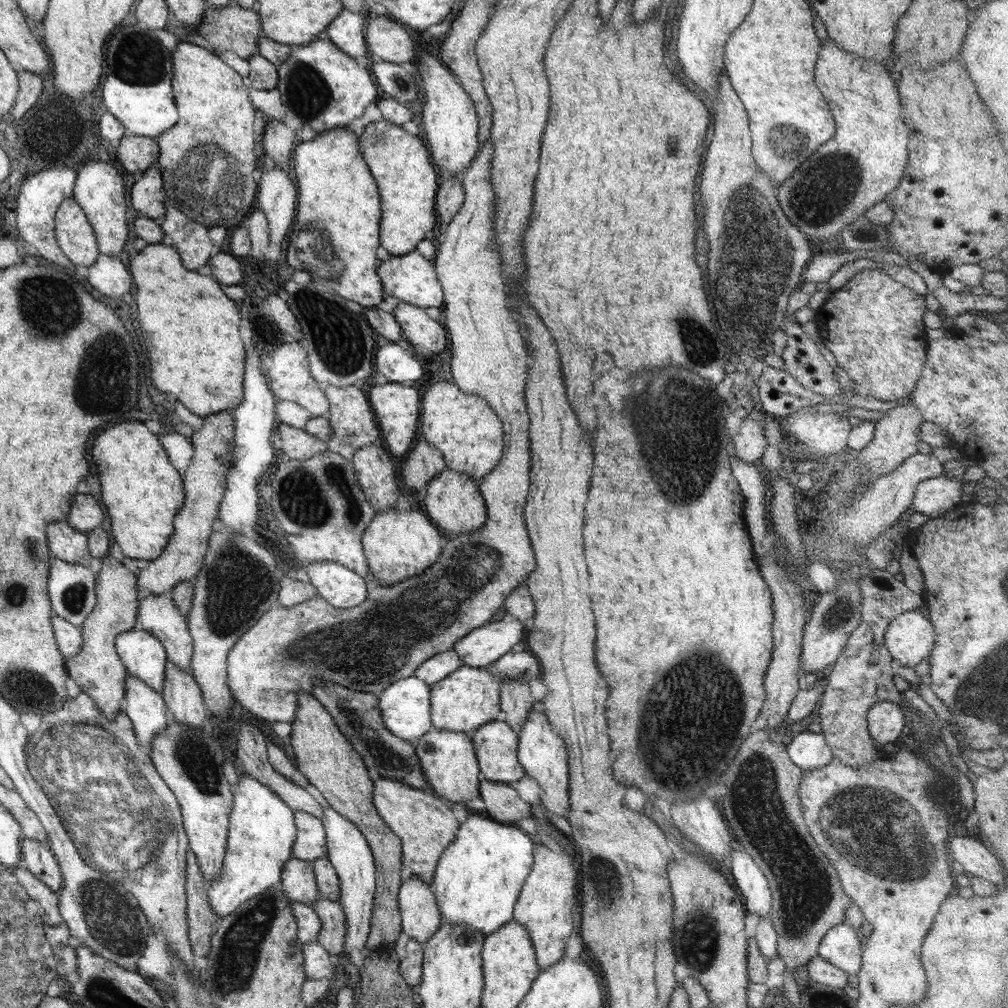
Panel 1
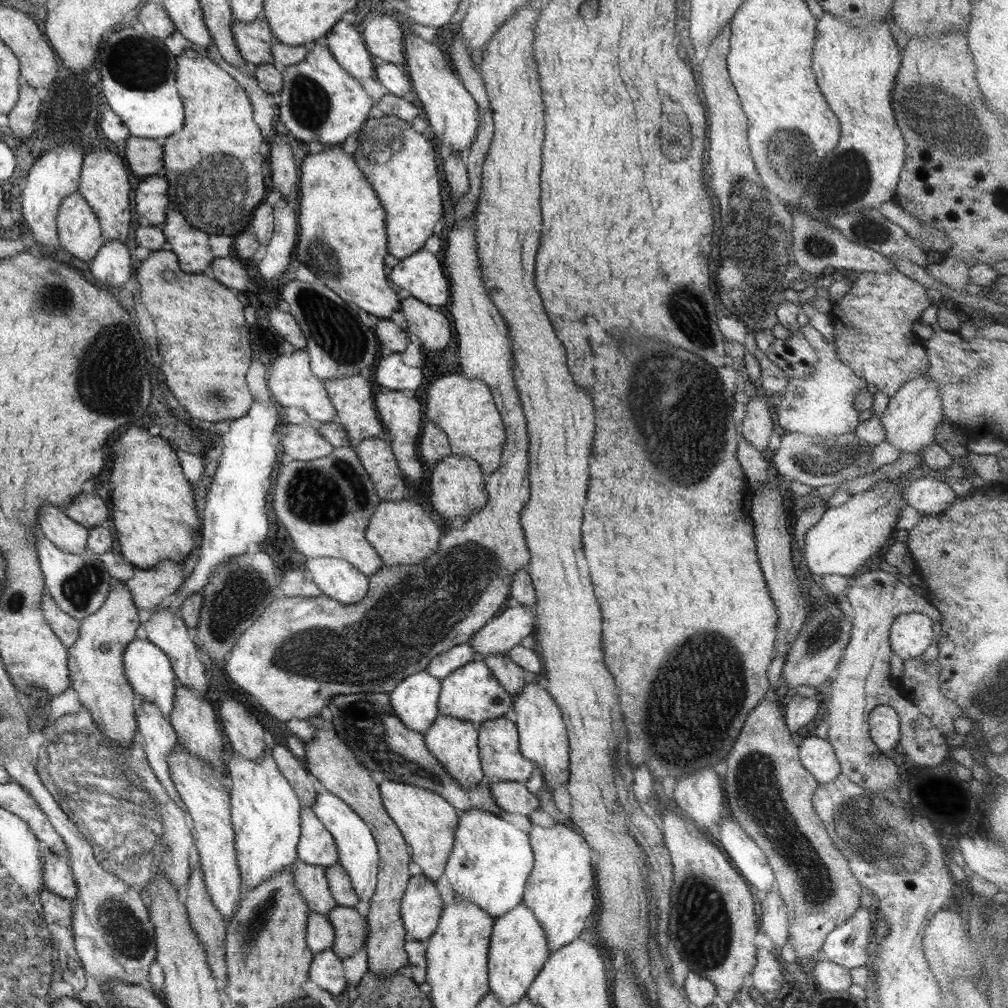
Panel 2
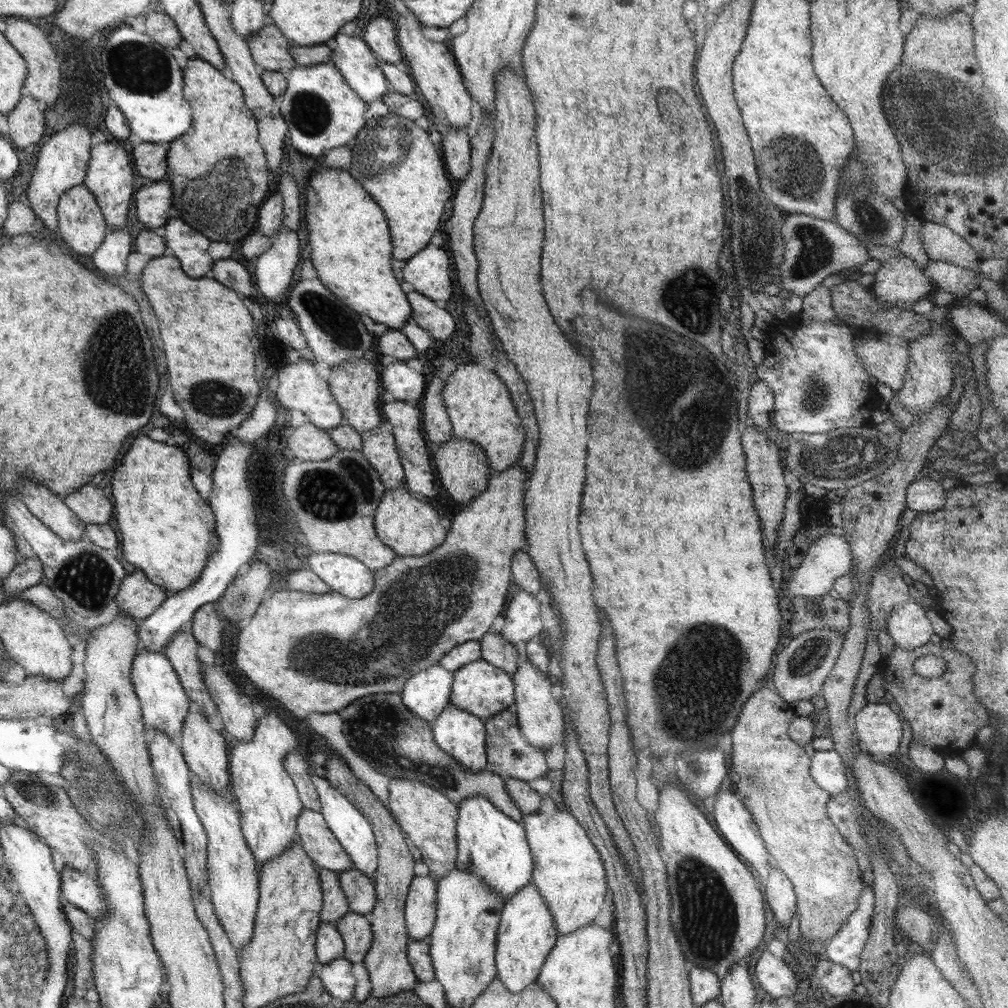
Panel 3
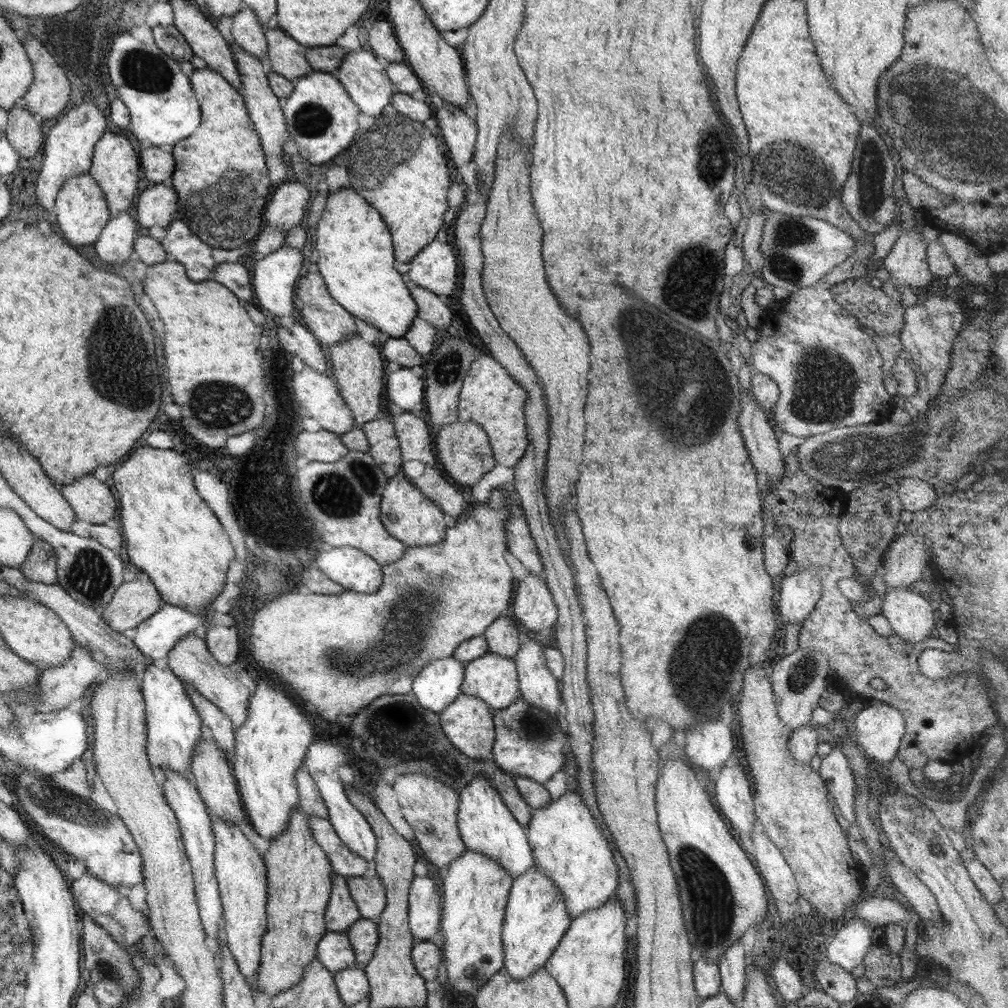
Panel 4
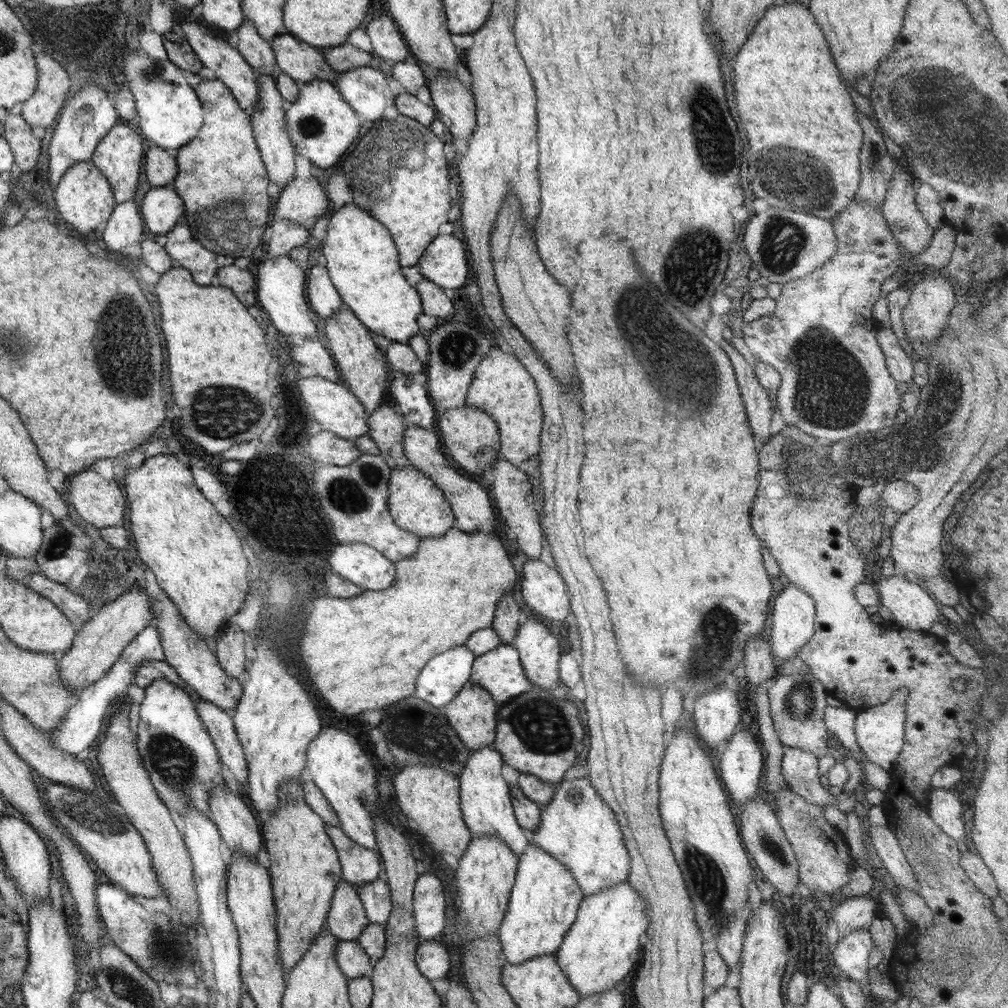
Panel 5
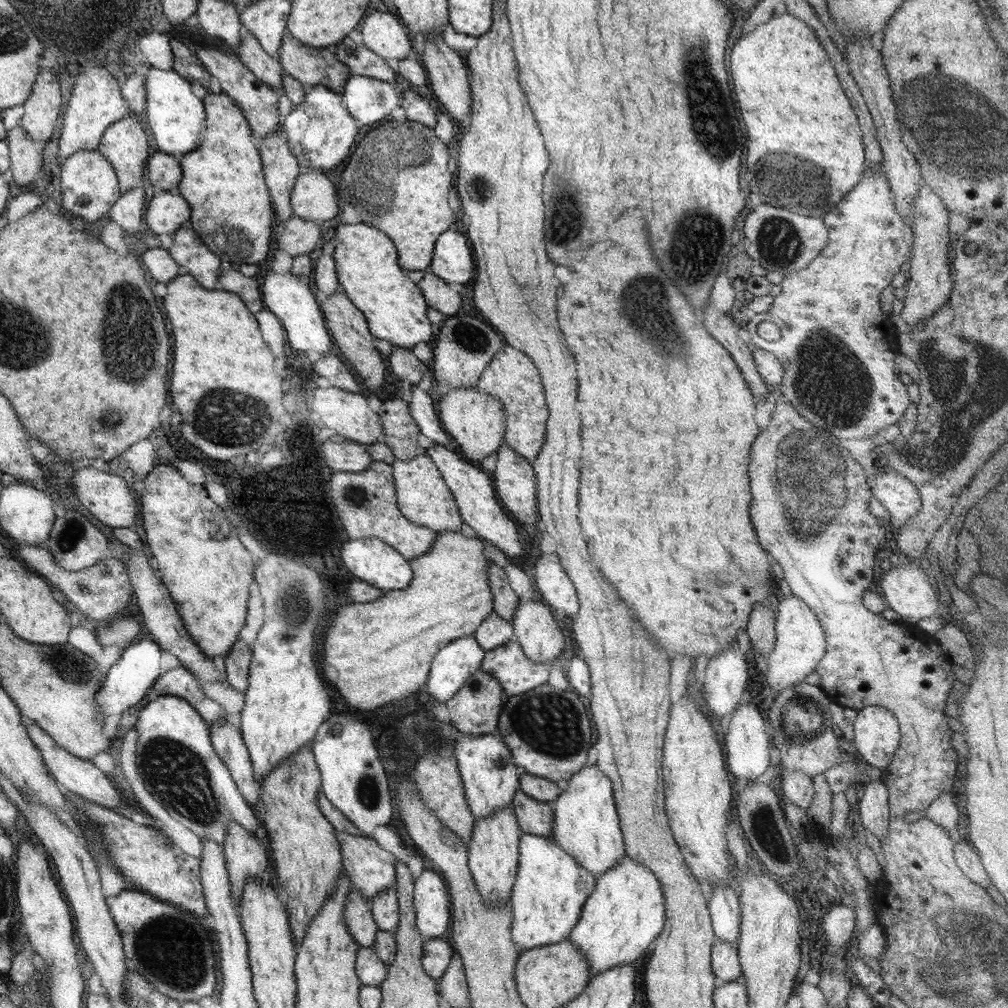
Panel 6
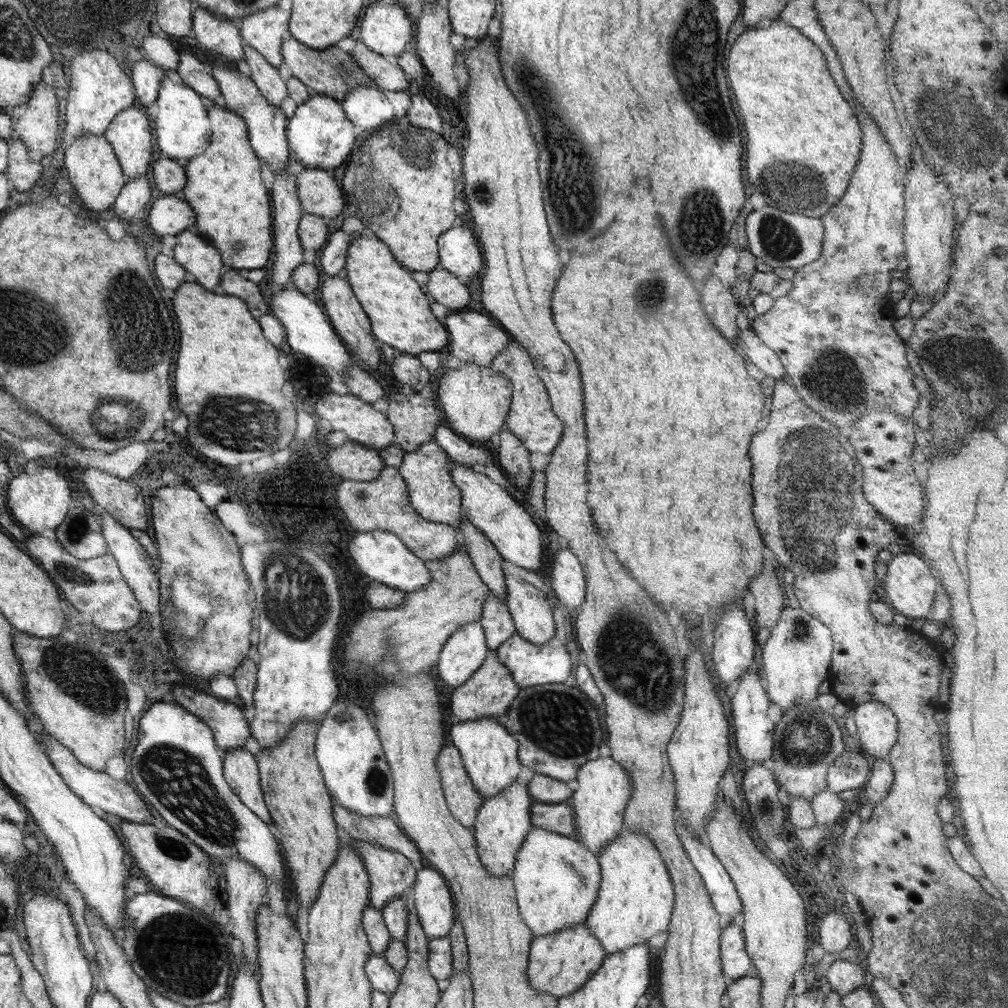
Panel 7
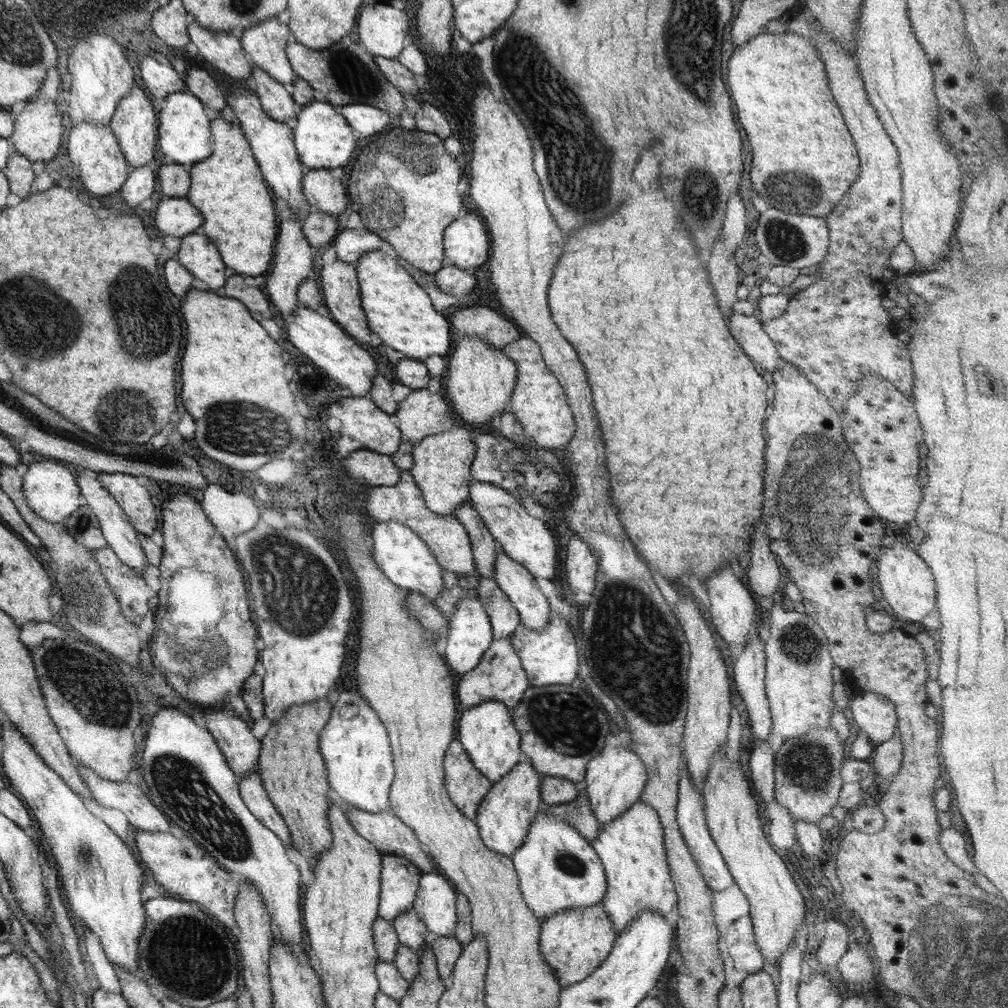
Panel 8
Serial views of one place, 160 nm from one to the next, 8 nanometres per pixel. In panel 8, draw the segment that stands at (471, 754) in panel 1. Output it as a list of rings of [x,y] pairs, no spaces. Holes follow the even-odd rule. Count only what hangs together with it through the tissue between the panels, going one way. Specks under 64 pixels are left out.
[[[511,636],[507,638],[496,638],[482,655],[478,666],[474,670],[463,674],[456,686],[456,698],[459,704],[468,709],[478,706],[483,702],[496,700],[506,705],[512,712],[525,695],[525,690],[530,686],[526,671],[522,668],[517,650],[511,645]]]

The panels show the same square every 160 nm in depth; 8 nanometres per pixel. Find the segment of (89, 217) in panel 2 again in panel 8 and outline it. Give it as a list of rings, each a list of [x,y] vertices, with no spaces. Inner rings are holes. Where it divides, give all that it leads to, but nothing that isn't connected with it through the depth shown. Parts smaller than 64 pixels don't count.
[[[90,122],[73,124],[66,146],[68,146],[71,161],[76,164],[80,172],[77,184],[84,193],[92,193],[99,197],[117,195],[122,185],[128,180],[132,168],[128,159],[125,158],[125,153],[121,150],[112,126]]]

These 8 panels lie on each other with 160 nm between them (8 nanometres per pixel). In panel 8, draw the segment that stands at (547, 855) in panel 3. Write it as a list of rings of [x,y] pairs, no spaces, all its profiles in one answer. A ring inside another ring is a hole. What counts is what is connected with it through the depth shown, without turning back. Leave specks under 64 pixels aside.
[[[621,738],[620,745],[605,747],[586,766],[586,795],[592,807],[592,813],[602,828],[606,823],[628,811],[642,796],[648,782],[646,766],[633,750],[627,747],[626,739]]]

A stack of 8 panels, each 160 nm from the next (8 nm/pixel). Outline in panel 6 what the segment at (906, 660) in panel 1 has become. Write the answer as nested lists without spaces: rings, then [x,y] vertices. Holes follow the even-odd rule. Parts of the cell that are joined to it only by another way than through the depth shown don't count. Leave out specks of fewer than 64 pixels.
[[[898,566],[898,568],[892,568],[892,570],[890,570],[889,572],[885,572],[884,576],[882,576],[882,579],[880,579],[880,588],[882,588],[882,594],[884,594],[884,598],[886,598],[886,602],[888,604],[889,608],[892,608],[892,610],[894,610],[894,612],[898,612],[898,614],[900,614],[901,616],[901,620],[903,624],[917,624],[918,622],[920,622],[920,620],[922,620],[922,618],[930,618],[933,616],[936,616],[936,614],[938,614],[939,611],[939,602],[940,600],[938,599],[938,591],[942,591],[938,585],[935,585],[935,582],[938,581],[933,581],[930,580],[929,576],[927,574],[925,574],[924,572],[924,568],[920,567],[922,570],[918,570],[918,568],[912,568],[912,566]]]

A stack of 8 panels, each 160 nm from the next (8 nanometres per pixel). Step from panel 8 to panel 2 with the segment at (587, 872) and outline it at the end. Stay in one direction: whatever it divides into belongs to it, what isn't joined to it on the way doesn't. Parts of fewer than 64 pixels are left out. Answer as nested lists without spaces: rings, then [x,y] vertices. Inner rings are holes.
[[[524,903],[516,906],[512,911],[494,921],[488,949],[489,992],[493,992],[504,1006],[512,1006],[527,996],[529,986],[538,976],[546,959],[550,956],[551,951],[549,950],[548,943],[542,925],[536,919],[536,915]]]

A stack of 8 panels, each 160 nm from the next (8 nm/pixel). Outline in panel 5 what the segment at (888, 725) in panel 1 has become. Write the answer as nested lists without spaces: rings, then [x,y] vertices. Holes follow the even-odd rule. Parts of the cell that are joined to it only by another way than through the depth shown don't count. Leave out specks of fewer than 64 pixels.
[[[899,688],[889,701],[863,709],[860,712],[858,710],[858,715],[855,718],[854,730],[859,748],[863,754],[866,754],[870,762],[874,762],[875,765],[880,766],[888,773],[892,771],[905,743],[905,700],[907,700],[908,695],[908,688]]]

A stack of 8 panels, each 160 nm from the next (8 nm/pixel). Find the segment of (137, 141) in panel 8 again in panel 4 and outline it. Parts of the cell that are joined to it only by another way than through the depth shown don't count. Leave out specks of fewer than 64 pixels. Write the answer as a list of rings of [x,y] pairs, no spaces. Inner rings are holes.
[[[112,129],[106,130],[101,140],[97,142],[93,152],[92,168],[89,173],[100,183],[105,193],[109,210],[114,218],[119,214],[126,213],[134,202],[134,196],[138,192],[138,172],[140,172],[141,160],[138,154],[130,146],[128,138],[122,133],[114,134]]]

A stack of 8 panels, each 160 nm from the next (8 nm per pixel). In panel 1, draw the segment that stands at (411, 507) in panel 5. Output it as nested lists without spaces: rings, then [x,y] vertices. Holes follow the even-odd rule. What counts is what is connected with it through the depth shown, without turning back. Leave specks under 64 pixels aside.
[[[398,509],[377,512],[361,538],[368,571],[380,586],[392,586],[426,571],[441,555],[443,541],[440,530],[422,512],[399,512]]]

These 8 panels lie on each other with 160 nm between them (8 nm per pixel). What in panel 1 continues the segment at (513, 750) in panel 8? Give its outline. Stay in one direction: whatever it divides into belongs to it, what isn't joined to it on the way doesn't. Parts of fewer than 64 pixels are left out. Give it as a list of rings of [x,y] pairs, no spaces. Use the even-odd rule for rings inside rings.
[[[471,813],[460,824],[456,839],[437,860],[431,889],[443,921],[466,924],[488,935],[514,918],[514,908],[533,865],[535,839],[518,827]]]

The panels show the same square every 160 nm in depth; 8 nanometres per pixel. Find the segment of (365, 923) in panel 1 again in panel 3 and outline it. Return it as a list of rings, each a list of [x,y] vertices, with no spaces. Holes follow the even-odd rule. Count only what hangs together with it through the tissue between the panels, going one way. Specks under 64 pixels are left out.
[[[311,776],[315,785],[321,808],[320,814],[324,817],[328,829],[334,834],[338,843],[342,846],[352,859],[353,868],[362,874],[372,877],[378,866],[378,853],[376,840],[370,821],[362,815],[340,792],[334,789],[324,778]]]

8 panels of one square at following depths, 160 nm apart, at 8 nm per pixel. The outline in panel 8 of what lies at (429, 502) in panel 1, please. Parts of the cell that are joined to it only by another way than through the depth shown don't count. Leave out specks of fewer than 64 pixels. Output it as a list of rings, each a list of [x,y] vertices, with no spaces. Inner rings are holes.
[[[473,336],[455,339],[454,354],[447,359],[445,396],[460,424],[473,428],[486,426],[494,416],[509,410],[511,394],[516,386],[517,366],[502,349],[494,349],[485,340]]]

